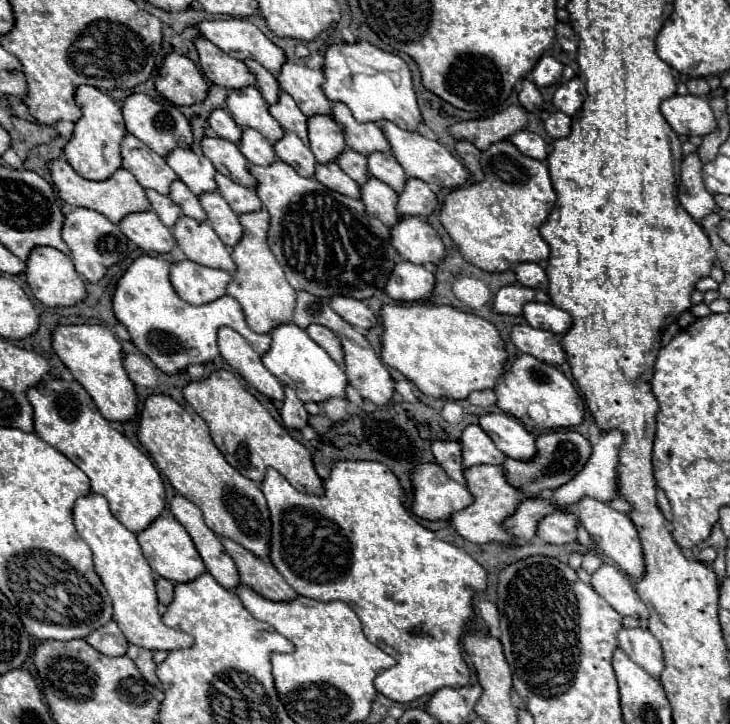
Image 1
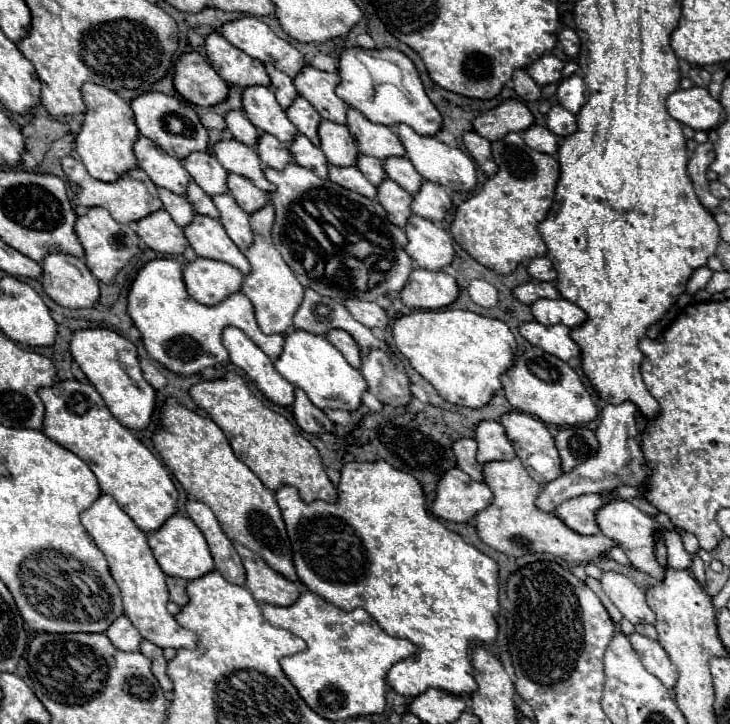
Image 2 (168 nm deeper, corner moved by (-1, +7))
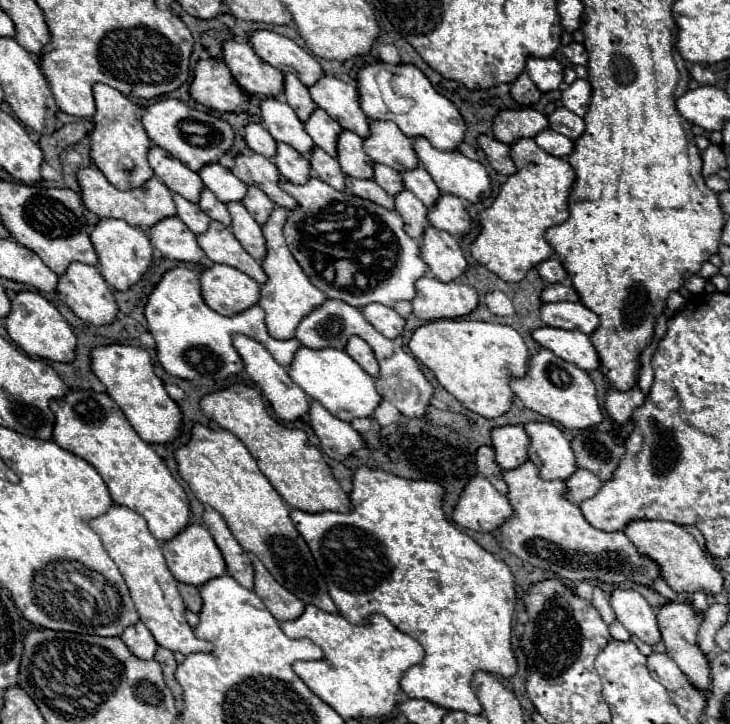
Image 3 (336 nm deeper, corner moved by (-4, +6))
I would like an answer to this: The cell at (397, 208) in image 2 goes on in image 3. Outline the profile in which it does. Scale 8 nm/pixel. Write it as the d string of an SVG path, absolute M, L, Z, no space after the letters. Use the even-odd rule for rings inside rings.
M404 189L400 195L394 197L396 211L404 219L404 229L412 239L420 239L424 235L424 229L428 225L428 207L408 189Z

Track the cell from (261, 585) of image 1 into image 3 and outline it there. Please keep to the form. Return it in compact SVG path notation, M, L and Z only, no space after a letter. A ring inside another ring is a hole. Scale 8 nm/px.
M254 555L252 557L252 563L254 563L254 591L256 595L264 601L266 609L282 623L282 621L292 621L292 619L298 619L302 613L304 613L304 603L292 595L288 589L284 589L272 575L270 571L262 565L262 561Z

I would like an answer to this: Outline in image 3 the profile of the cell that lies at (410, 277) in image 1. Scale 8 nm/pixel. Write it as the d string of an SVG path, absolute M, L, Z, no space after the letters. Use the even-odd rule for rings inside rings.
M432 275L416 281L416 297L412 301L414 315L422 321L456 319L472 313L480 303L474 287L464 283L442 283Z

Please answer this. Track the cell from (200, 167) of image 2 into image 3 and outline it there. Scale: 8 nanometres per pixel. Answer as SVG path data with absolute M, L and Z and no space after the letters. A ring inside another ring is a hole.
M212 163L206 165L200 171L200 177L204 181L204 185L222 201L222 203L230 203L230 201L242 201L246 197L246 183L242 183L230 169L222 167L220 163Z

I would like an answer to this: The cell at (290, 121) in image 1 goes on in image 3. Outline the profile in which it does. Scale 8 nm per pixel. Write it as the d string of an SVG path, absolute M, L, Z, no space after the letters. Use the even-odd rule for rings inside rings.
M316 109L316 113L312 113L312 117L304 123L304 127L318 147L322 147L328 155L336 157L338 135L344 131L338 121L334 121L324 109Z

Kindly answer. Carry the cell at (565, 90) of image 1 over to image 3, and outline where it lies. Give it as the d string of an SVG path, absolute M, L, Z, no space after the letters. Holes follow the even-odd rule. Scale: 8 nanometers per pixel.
M576 79L572 85L562 87L562 103L566 109L576 113L578 117L584 117L590 105L592 87L586 79Z

